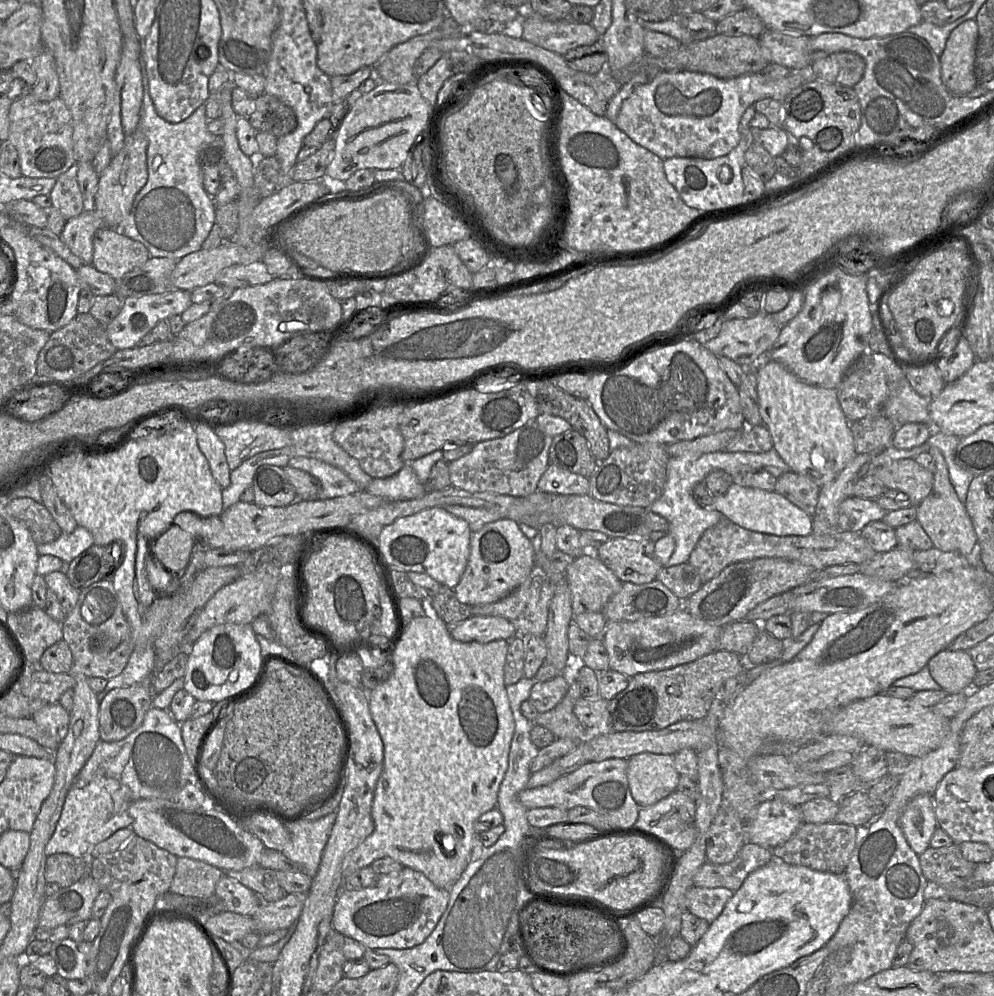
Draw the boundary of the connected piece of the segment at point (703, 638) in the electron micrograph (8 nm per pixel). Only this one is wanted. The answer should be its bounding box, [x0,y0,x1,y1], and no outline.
[601,609,721,678]

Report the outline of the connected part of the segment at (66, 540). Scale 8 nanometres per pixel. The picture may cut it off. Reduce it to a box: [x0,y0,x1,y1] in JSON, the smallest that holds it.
[37,526,94,563]

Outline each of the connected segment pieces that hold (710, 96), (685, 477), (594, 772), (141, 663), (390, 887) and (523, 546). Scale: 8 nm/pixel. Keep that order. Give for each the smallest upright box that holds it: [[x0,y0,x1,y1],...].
[[615,66,815,159],[648,448,791,566],[519,758,640,830],[98,644,154,702],[332,867,449,950],[453,518,535,606]]

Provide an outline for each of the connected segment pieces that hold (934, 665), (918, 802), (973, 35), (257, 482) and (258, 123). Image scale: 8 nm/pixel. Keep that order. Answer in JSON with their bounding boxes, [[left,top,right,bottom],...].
[[928,649,978,694],[899,794,938,856],[940,19,978,95],[251,465,297,507],[248,95,297,138]]

